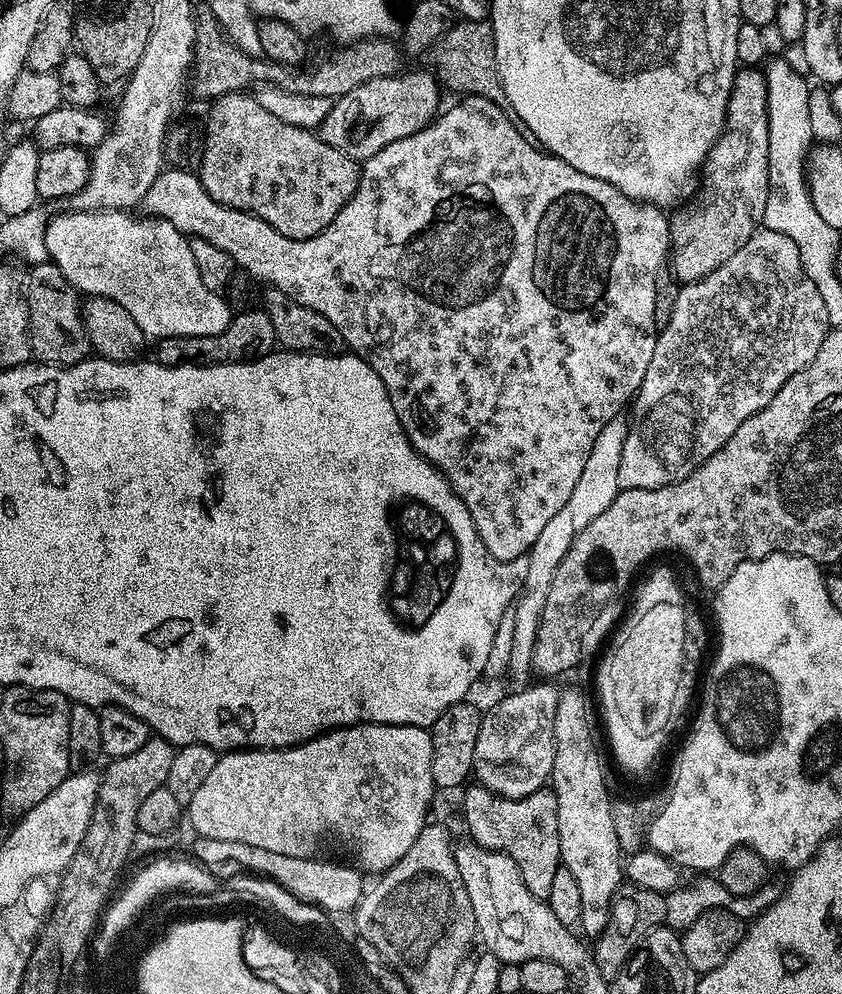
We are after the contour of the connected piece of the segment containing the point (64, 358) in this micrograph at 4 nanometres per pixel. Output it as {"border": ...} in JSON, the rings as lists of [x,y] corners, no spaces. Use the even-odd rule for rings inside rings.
{"border":[[[51,262],[31,265],[32,273],[26,276],[28,302],[28,341],[37,361],[67,366],[76,364],[89,355],[90,345],[84,329],[82,300],[68,279]]]}

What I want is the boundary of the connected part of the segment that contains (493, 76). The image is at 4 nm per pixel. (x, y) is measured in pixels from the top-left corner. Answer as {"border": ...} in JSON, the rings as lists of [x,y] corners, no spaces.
{"border":[[[457,19],[436,41],[435,52],[434,75],[445,89],[453,88],[464,96],[481,96],[494,101],[499,101],[503,97],[504,87],[500,85],[500,75],[496,69],[492,26],[487,19]]]}

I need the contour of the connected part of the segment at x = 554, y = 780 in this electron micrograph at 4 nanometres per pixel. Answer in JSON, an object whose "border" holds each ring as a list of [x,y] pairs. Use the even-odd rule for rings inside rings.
{"border":[[[576,688],[560,692],[558,710],[554,714],[556,753],[550,777],[550,788],[556,793],[558,802],[560,862],[578,884],[581,899],[578,928],[588,938],[602,934],[608,921],[608,909],[622,888],[622,851],[610,816],[610,793],[603,782],[604,760],[596,745],[598,712],[594,704],[593,708],[591,702]]]}

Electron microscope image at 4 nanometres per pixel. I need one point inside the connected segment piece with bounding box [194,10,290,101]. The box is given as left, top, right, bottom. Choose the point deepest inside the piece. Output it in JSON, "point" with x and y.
{"point":[220,67]}

